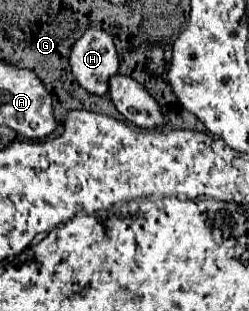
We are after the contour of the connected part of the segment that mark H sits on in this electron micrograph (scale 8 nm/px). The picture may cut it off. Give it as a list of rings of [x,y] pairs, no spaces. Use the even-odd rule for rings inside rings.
[[[89,27],[71,47],[71,73],[91,95],[103,97],[109,91],[109,79],[117,75],[119,57],[113,37],[103,29]]]

